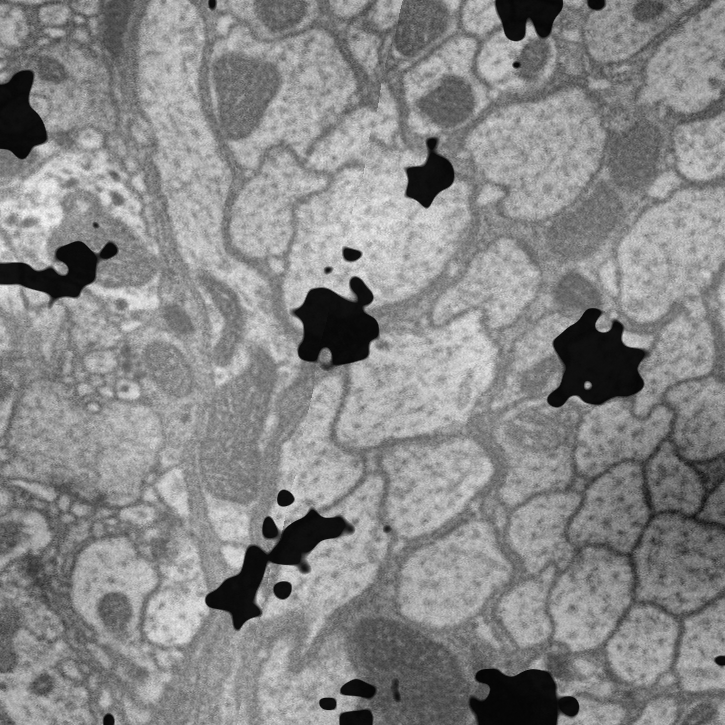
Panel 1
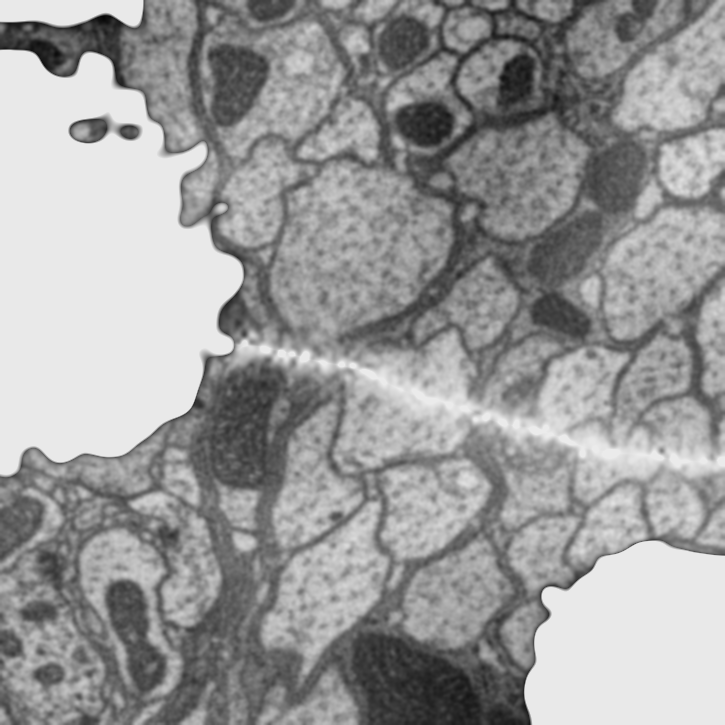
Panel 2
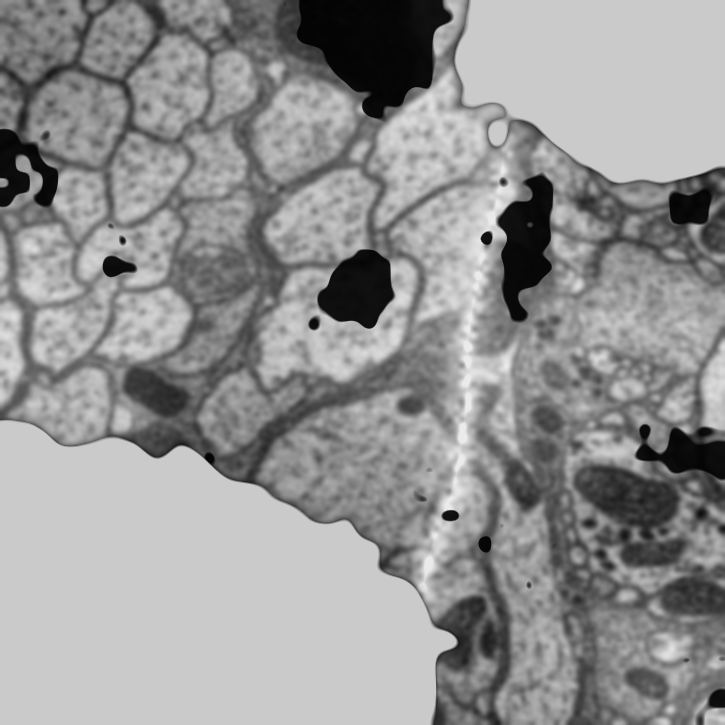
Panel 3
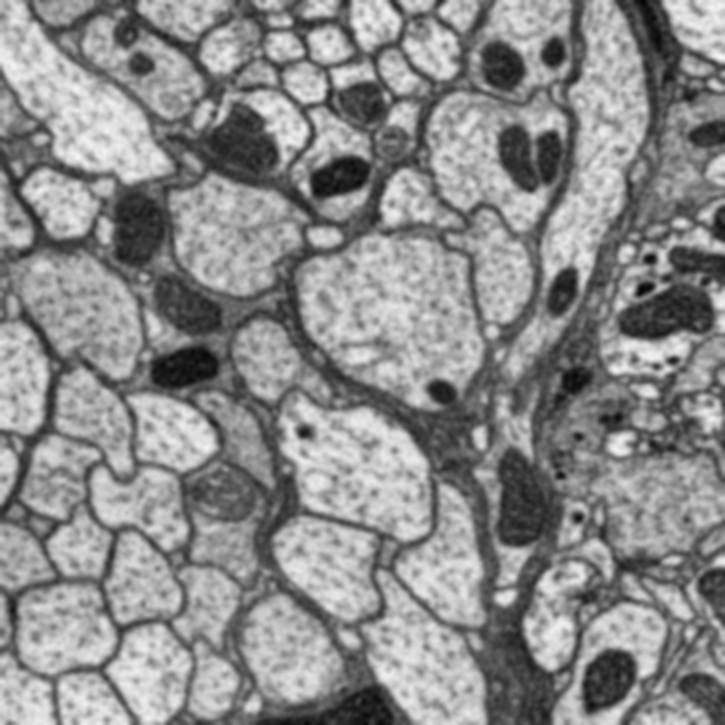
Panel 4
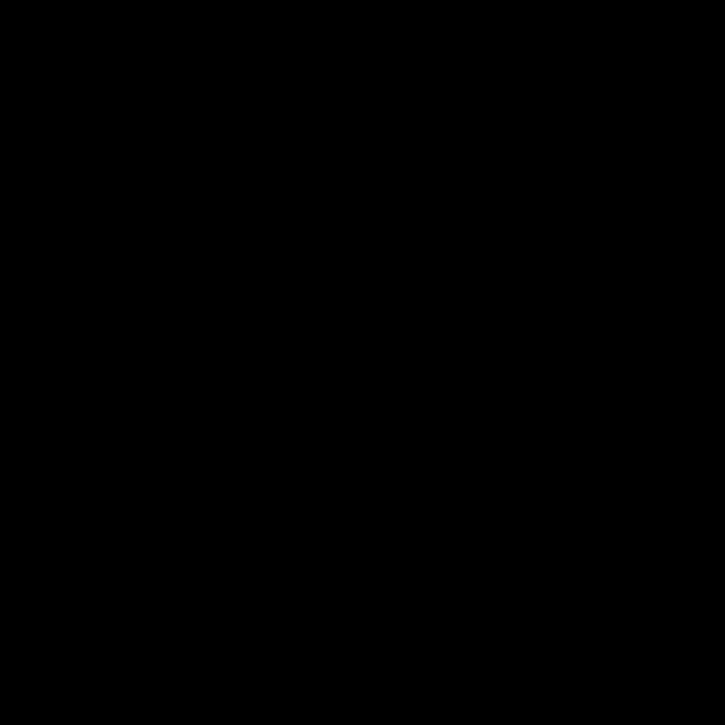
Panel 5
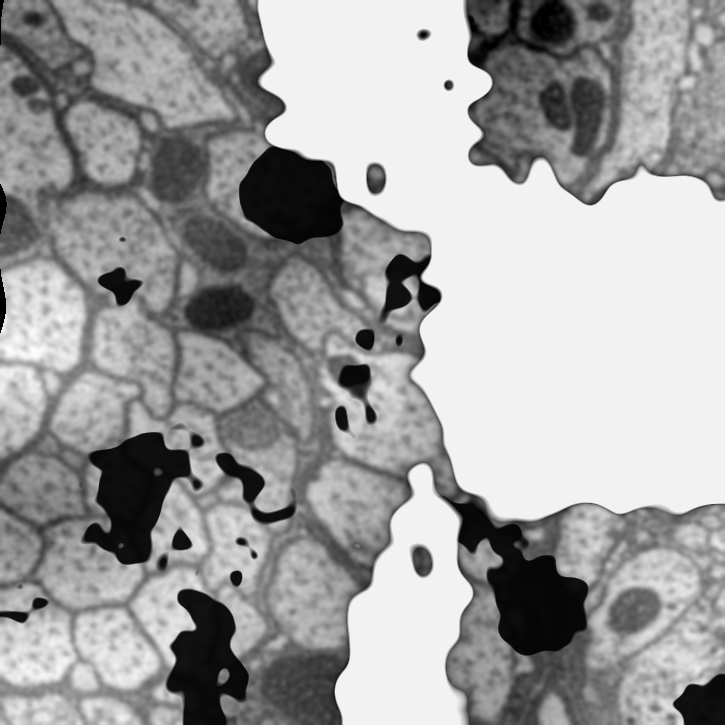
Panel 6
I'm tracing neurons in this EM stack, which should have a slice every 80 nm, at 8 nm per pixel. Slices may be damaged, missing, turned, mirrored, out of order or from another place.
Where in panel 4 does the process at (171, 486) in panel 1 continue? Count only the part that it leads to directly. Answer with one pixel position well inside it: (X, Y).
(595, 549)

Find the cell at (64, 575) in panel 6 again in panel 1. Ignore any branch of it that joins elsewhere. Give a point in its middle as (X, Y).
(681, 566)

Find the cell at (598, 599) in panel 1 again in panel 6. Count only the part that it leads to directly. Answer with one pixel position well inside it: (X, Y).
(174, 608)

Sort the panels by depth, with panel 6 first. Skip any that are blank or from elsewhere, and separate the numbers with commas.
6, 4, 3, 2, 1

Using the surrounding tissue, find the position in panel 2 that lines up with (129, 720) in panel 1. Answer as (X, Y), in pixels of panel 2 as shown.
(143, 708)

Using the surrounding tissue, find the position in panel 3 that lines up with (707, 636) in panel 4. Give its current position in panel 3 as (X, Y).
(721, 185)

